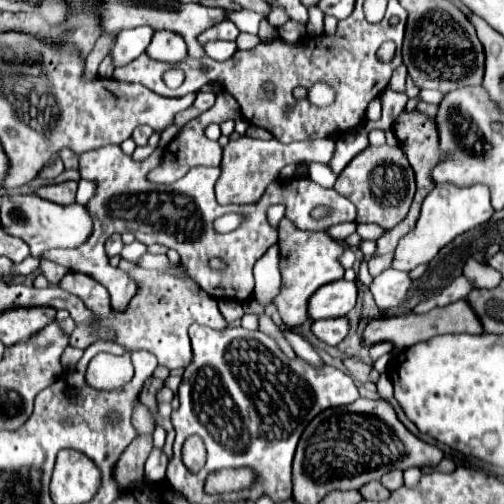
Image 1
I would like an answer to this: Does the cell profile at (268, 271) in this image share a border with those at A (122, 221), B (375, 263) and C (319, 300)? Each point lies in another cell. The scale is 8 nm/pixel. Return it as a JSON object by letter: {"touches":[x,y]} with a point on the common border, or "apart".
{"A":{"touches":[253,267]},"B":"apart","C":"apart"}

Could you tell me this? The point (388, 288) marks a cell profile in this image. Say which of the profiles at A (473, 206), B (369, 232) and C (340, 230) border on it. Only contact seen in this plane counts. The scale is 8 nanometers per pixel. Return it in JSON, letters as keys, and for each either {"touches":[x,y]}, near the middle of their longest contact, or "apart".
{"A":{"touches":[397,269]},"B":"apart","C":"apart"}

